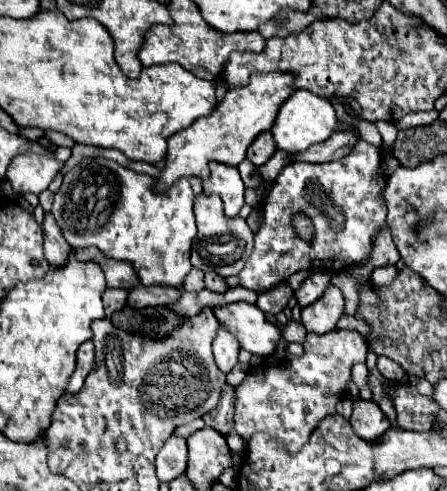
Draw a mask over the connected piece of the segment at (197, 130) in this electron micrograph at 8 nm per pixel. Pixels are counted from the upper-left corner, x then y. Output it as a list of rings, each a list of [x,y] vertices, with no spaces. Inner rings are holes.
[[[255,72],[251,76],[251,82],[247,86],[235,86],[231,88],[225,98],[219,102],[219,106],[213,110],[211,116],[195,120],[189,128],[177,132],[169,138],[169,150],[167,150],[167,164],[163,168],[163,174],[157,178],[159,192],[165,192],[173,186],[175,180],[181,176],[199,176],[207,178],[209,168],[207,164],[211,160],[237,166],[245,156],[247,148],[251,146],[251,140],[259,136],[263,130],[271,130],[273,122],[279,114],[279,108],[283,102],[293,94],[293,76],[291,72]]]

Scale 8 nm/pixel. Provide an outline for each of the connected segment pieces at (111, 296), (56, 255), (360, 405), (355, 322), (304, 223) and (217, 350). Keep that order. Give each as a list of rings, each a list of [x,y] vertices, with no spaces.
[[[107,288],[105,294],[103,294],[103,304],[105,304],[105,310],[107,310],[107,318],[109,318],[115,310],[127,306],[127,290]]]
[[[47,212],[43,218],[43,230],[45,230],[45,254],[49,264],[51,266],[63,264],[67,260],[71,246],[67,244],[67,240],[63,240],[63,232],[55,224],[55,218],[51,216],[51,212]]]
[[[357,400],[353,404],[353,414],[349,422],[355,428],[355,434],[359,434],[363,440],[369,442],[375,442],[391,428],[387,416],[373,400]]]
[[[344,314],[341,319],[338,321],[337,329],[348,329],[358,331],[362,336],[367,336],[371,331],[371,327],[365,322],[355,318],[355,316],[350,316]]]
[[[295,214],[293,216],[293,228],[297,232],[297,236],[301,240],[307,240],[311,244],[313,240],[313,234],[315,234],[315,228],[313,228],[313,222],[309,216],[303,216],[303,214]]]
[[[219,328],[217,336],[213,340],[213,354],[215,354],[215,362],[223,372],[231,372],[231,368],[237,364],[237,356],[239,356],[239,342],[237,338],[227,330],[227,328]]]

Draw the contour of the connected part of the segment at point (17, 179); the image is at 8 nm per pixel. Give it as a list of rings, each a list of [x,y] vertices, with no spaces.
[[[21,154],[15,156],[7,168],[7,180],[15,192],[43,192],[59,174],[63,162],[49,154]]]

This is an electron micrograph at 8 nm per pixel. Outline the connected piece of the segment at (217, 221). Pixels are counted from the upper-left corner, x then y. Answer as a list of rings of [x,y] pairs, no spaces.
[[[204,192],[195,200],[195,218],[199,236],[253,236],[249,226],[229,226],[230,219],[223,212],[223,203],[217,195],[206,195]]]

